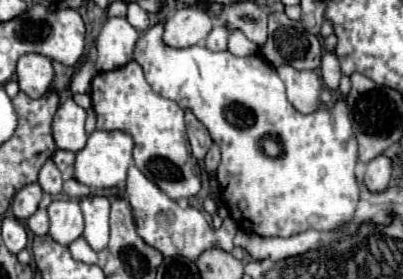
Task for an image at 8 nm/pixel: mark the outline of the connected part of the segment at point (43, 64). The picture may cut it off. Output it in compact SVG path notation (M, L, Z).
M24 54L16 66L20 90L30 98L40 98L52 86L52 60L42 54Z

